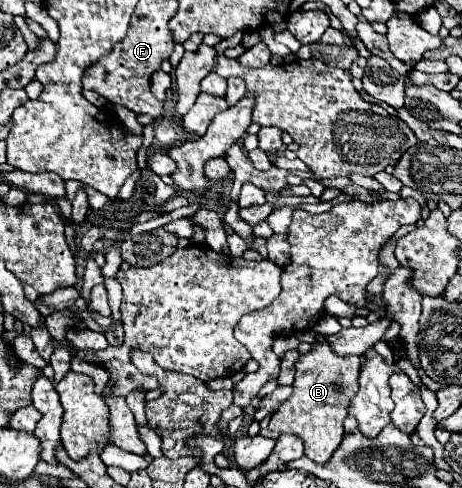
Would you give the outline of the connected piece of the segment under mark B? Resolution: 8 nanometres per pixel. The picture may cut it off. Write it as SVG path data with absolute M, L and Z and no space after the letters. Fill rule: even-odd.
M317 341L309 353L299 357L295 369L293 395L271 417L269 429L301 437L305 443L305 457L313 459L315 463L327 463L345 435L343 421L349 415L351 397L359 389L357 379L361 371L361 359L359 355L339 357L325 341Z

